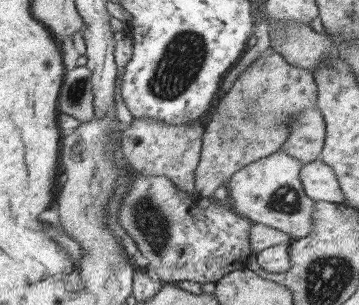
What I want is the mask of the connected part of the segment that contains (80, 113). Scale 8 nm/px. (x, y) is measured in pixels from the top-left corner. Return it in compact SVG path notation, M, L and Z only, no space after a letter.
M85 65L67 71L59 92L57 109L79 122L95 118L91 70Z

